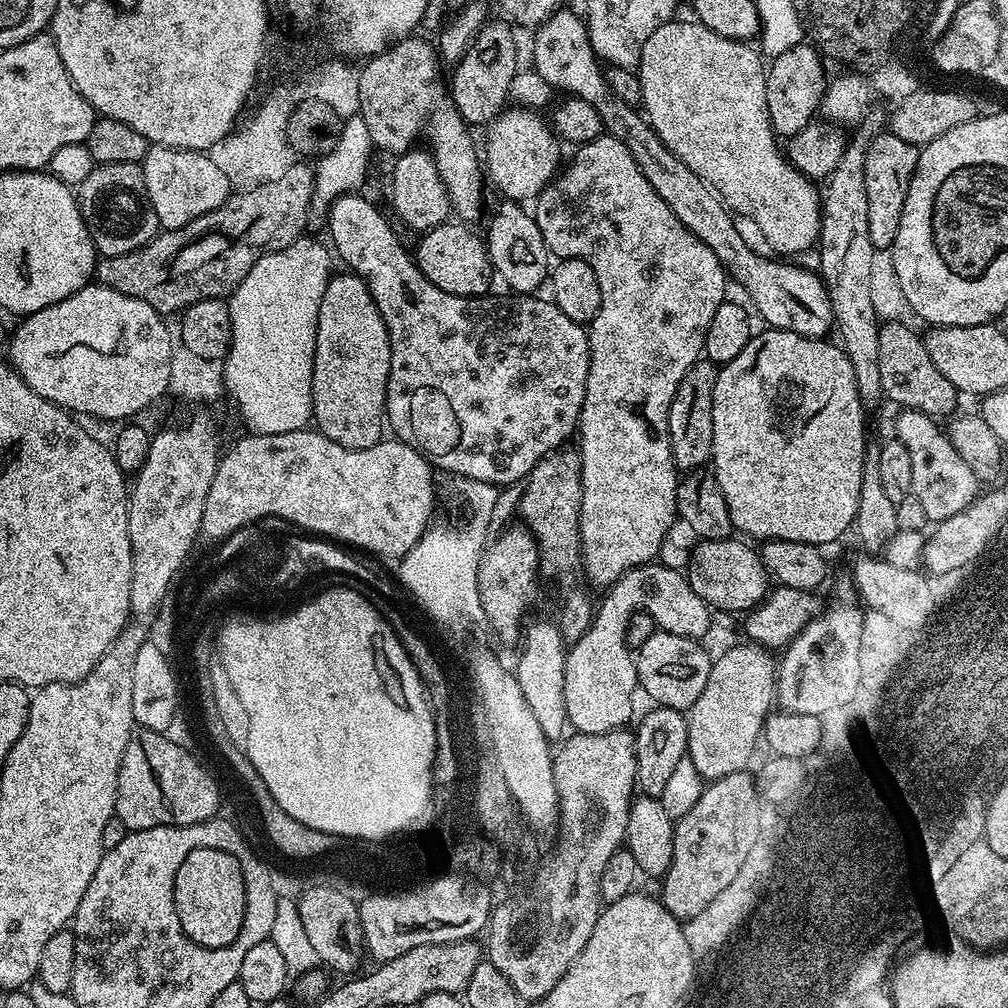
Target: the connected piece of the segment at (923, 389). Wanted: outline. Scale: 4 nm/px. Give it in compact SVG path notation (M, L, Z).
M884 322L879 325L878 369L883 395L892 399L900 410L920 412L933 418L951 417L957 411L956 388L946 382L946 377L938 371L938 366L934 366L924 345L923 335L904 323Z

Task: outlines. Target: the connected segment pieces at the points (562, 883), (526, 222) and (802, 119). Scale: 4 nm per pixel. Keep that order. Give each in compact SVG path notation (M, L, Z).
M628 730L599 732L598 734L576 732L560 749L555 749L554 755L551 757L551 763L553 788L556 791L559 804L558 833L560 832L560 837L556 840L556 849L537 866L536 873L532 876L532 885L521 896L516 896L513 900L506 901L505 904L497 903L493 907L486 925L486 937L488 936L488 948L486 944L487 963L498 966L498 970L502 970L502 974L506 974L510 986L514 986L514 990L519 994L521 1001L524 1002L541 1000L543 996L550 994L550 990L554 990L554 986L566 974L566 970L574 962L574 958L578 958L578 954L582 954L582 946L586 946L586 942L590 942L590 934L594 934L594 926L598 922L602 911L598 882L602 882L602 870L606 870L606 862L610 862L611 855L625 843L628 834L628 807L634 799L632 784L637 783L636 742L633 733Z
M504 202L504 205L492 216L486 231L488 256L497 277L500 276L509 284L516 294L532 294L535 288L545 287L550 276L550 253L542 238L542 230L538 230L535 215L531 211L523 212L516 202Z
M808 42L796 44L790 50L771 57L770 63L766 68L766 110L772 123L772 130L777 137L787 138L798 134L798 130L802 130L807 124L813 123L815 116L812 115L815 112L817 115L821 111L824 102L826 64L825 61L823 64L820 59L822 59L821 53Z

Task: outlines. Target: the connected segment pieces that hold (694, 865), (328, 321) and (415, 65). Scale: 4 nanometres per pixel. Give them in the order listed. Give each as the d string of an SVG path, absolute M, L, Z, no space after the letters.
M748 770L730 773L719 780L713 780L703 789L690 810L675 821L672 830L672 857L670 866L664 871L658 899L664 908L685 922L693 918L708 902L713 901L721 893L720 888L732 880L732 873L739 874L739 867L744 860L744 852L748 852L748 844L752 844L752 836L756 836L756 826L762 820L760 804L762 797L757 791L753 773Z
M344 270L341 276L333 275L322 295L322 304L318 311L317 340L314 346L313 358L313 388L312 388L312 414L315 427L326 438L338 442L347 448L369 448L378 443L386 432L386 405L388 402L388 379L390 378L390 338L386 330L386 322L382 322L382 314L378 314L378 306L368 289L368 283L363 276Z
M405 38L396 41L386 52L367 61L360 68L358 96L361 99L359 116L370 130L377 149L391 154L407 152L417 143L416 136L428 135L427 147L438 166L438 174L448 191L451 211L461 221L473 222L484 212L484 180L476 173L476 156L472 153L470 125L458 114L449 93L440 85L441 61L438 52L424 40Z

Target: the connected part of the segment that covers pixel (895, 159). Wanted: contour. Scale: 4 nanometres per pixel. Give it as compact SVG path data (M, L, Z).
M891 134L874 136L865 160L865 182L867 217L869 219L870 242L877 249L891 249L898 234L898 222L902 218L902 206L906 202L908 187L920 157L917 145L902 142L902 138Z

